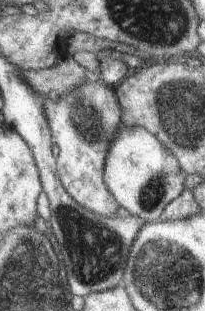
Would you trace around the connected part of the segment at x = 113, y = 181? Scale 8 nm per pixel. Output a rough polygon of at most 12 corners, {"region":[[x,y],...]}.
{"region":[[120,125],[104,181],[120,207],[158,223],[184,171],[144,127]]}

